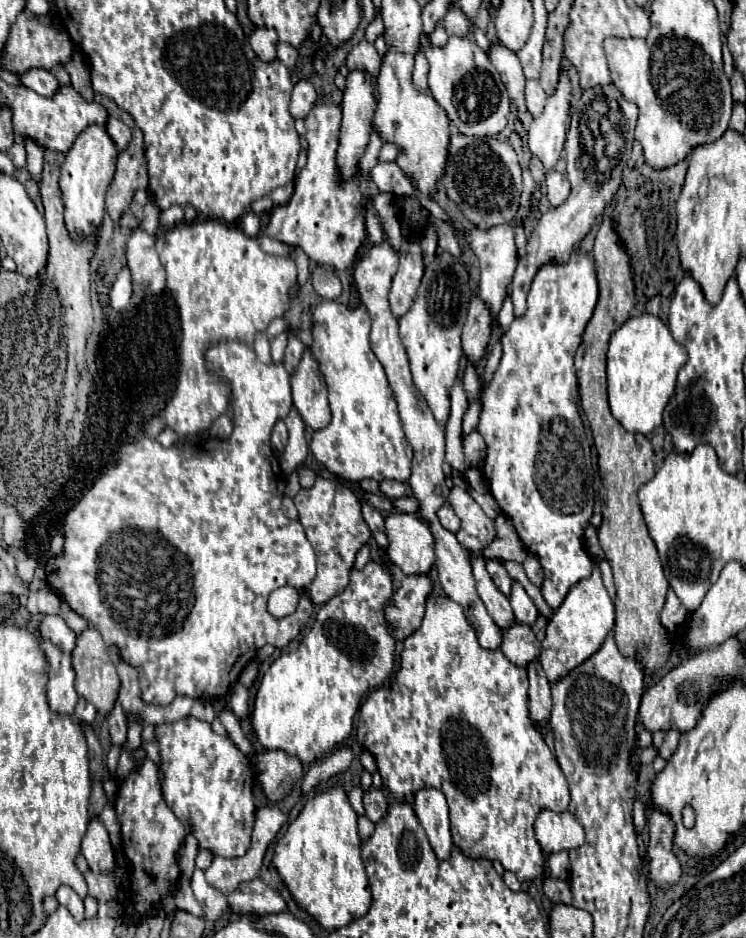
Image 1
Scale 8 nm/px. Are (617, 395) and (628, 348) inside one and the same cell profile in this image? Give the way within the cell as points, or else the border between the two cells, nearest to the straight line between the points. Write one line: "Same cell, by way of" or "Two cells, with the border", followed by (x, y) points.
Same cell, by way of (617, 383), (627, 371)

